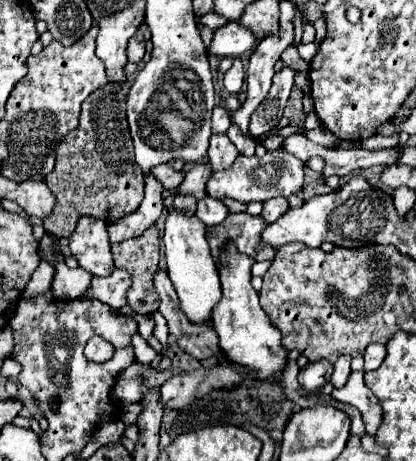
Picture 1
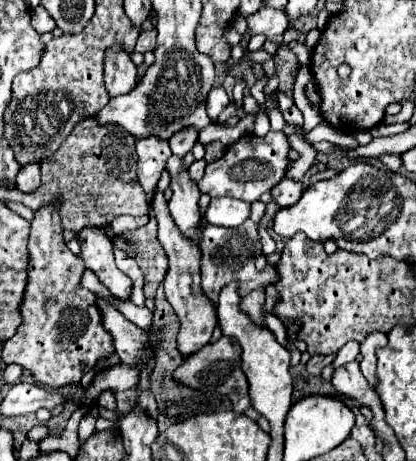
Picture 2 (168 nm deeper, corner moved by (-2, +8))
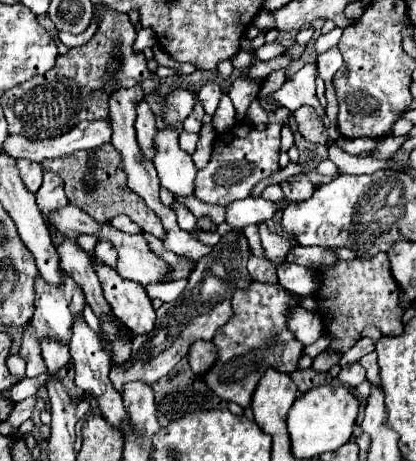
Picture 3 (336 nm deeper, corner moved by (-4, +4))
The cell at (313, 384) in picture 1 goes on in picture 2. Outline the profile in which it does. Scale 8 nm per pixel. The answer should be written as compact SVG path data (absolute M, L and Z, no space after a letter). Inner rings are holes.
M311 356L311 360L305 364L305 368L307 368L307 372L311 376L319 376L321 370L325 366L329 366L331 362L333 362L333 356Z

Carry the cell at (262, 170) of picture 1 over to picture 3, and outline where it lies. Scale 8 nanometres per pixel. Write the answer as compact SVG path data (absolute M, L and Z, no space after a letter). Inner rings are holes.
M237 122L229 132L219 134L213 142L209 164L197 172L197 198L219 206L247 198L259 180L279 170L279 138L281 126L273 122L265 124L265 130L257 130L247 122Z

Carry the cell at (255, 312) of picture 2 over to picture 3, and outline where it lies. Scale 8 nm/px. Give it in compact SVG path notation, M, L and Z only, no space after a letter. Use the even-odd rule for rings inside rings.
M251 282L249 288L237 290L231 308L233 316L225 326L217 330L217 352L219 358L213 368L203 376L203 382L223 400L235 402L243 408L251 404L251 396L265 372L275 368L279 372L291 374L297 370L297 362L303 356L305 346L287 328L287 314L299 306L297 296L291 296L281 284ZM237 316L243 318L237 318ZM247 348L247 356L245 356Z

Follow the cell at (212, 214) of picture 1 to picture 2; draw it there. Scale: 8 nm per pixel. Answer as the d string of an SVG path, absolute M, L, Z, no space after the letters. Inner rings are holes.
M213 198L205 210L205 220L215 226L239 226L249 218L251 204L235 198Z

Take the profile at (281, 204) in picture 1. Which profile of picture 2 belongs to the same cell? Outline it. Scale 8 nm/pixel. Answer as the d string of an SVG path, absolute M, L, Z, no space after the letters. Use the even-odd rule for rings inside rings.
M281 180L273 190L271 190L271 198L283 208L295 204L303 194L303 184L301 182L295 182L295 180Z

